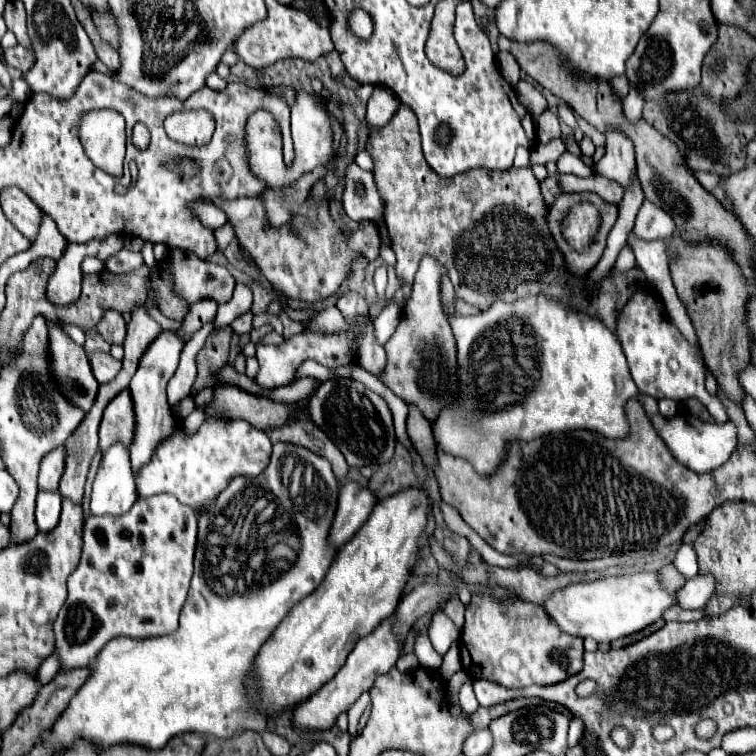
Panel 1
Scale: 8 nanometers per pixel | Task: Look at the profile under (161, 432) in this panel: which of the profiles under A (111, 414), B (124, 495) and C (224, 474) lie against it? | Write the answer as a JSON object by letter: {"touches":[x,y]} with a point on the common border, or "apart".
{"A":{"touches":[133,415]},"B":{"touches":[130,461]},"C":{"touches":[156,447]}}

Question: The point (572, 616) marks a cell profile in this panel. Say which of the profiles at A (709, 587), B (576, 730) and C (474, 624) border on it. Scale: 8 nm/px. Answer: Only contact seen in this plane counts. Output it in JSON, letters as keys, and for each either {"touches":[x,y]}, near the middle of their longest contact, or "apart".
{"A":{"touches":[677,596]},"B":"apart","C":{"touches":[559,626]}}

